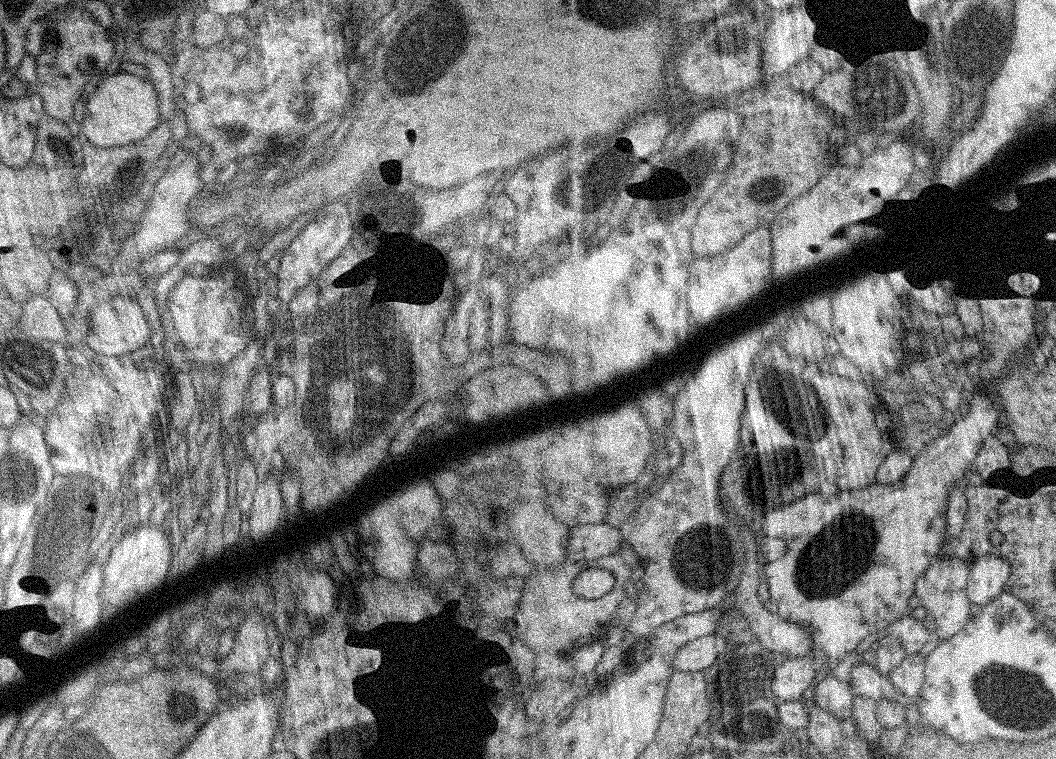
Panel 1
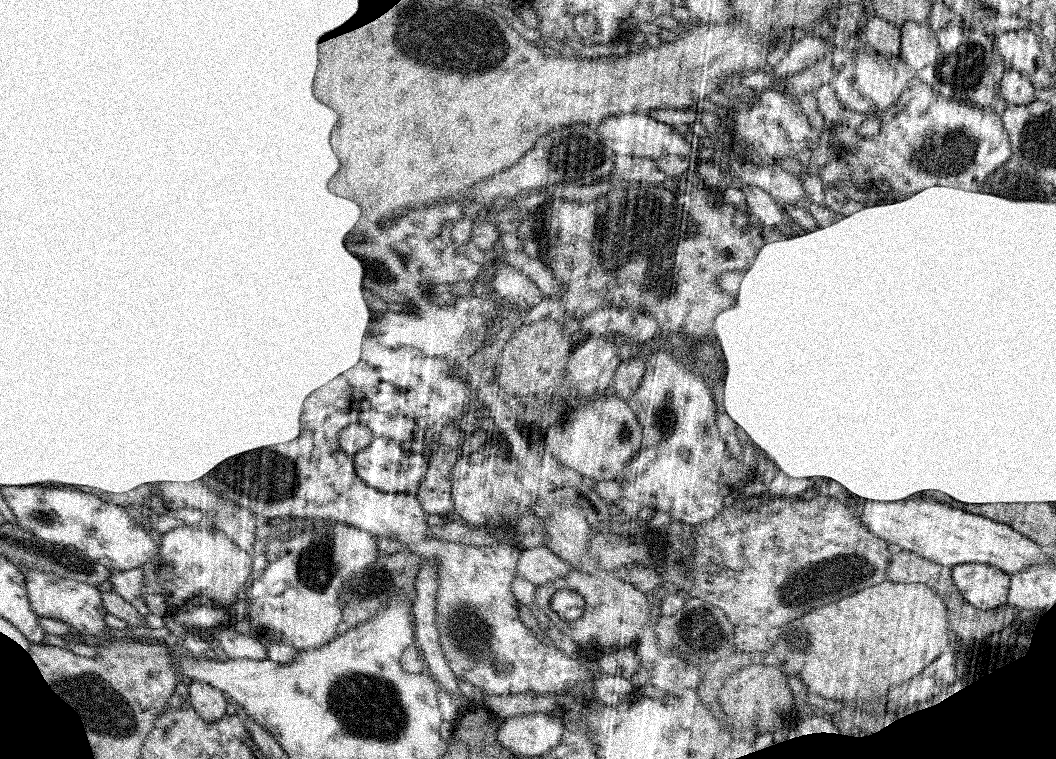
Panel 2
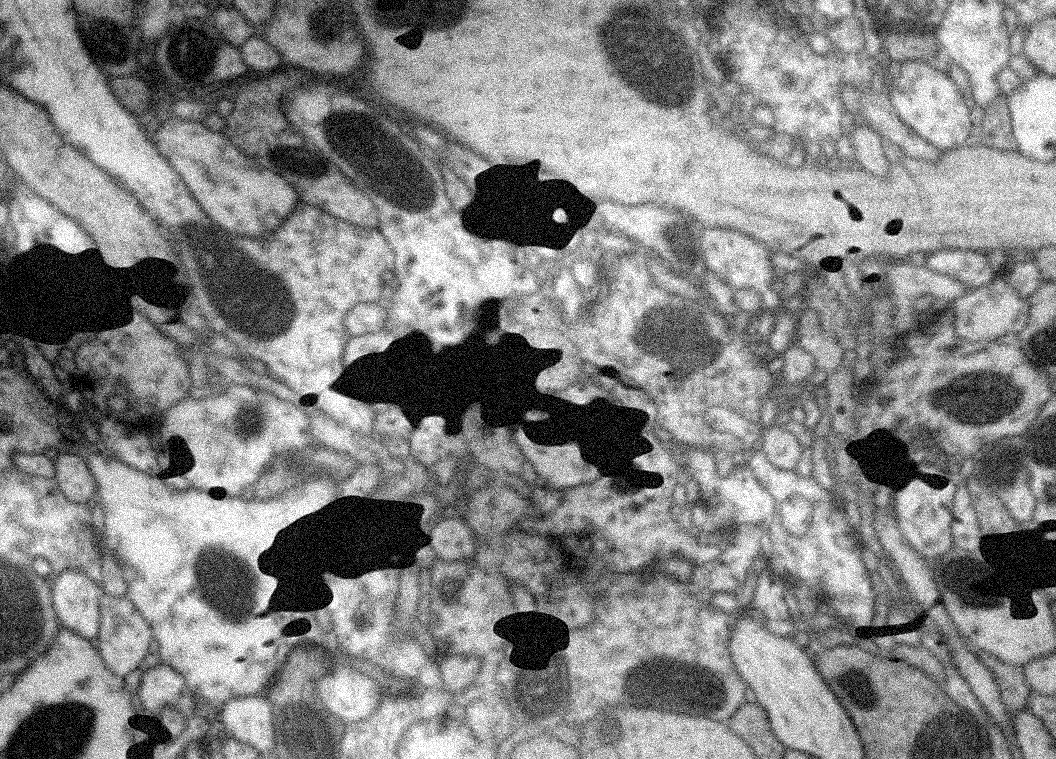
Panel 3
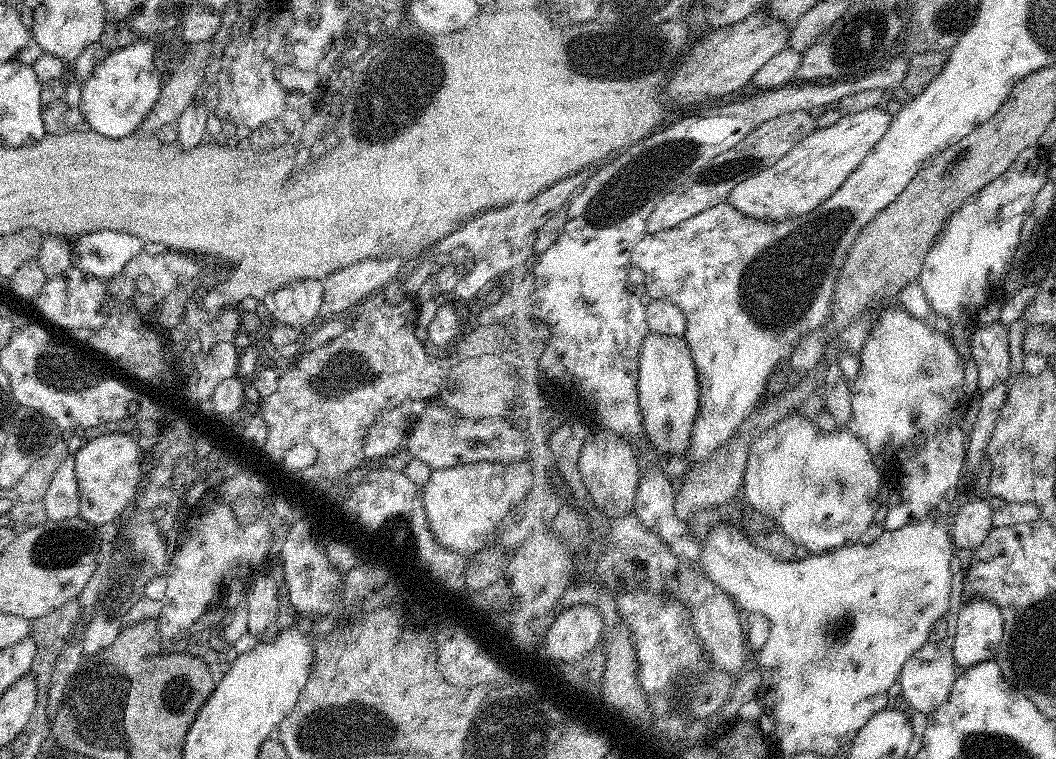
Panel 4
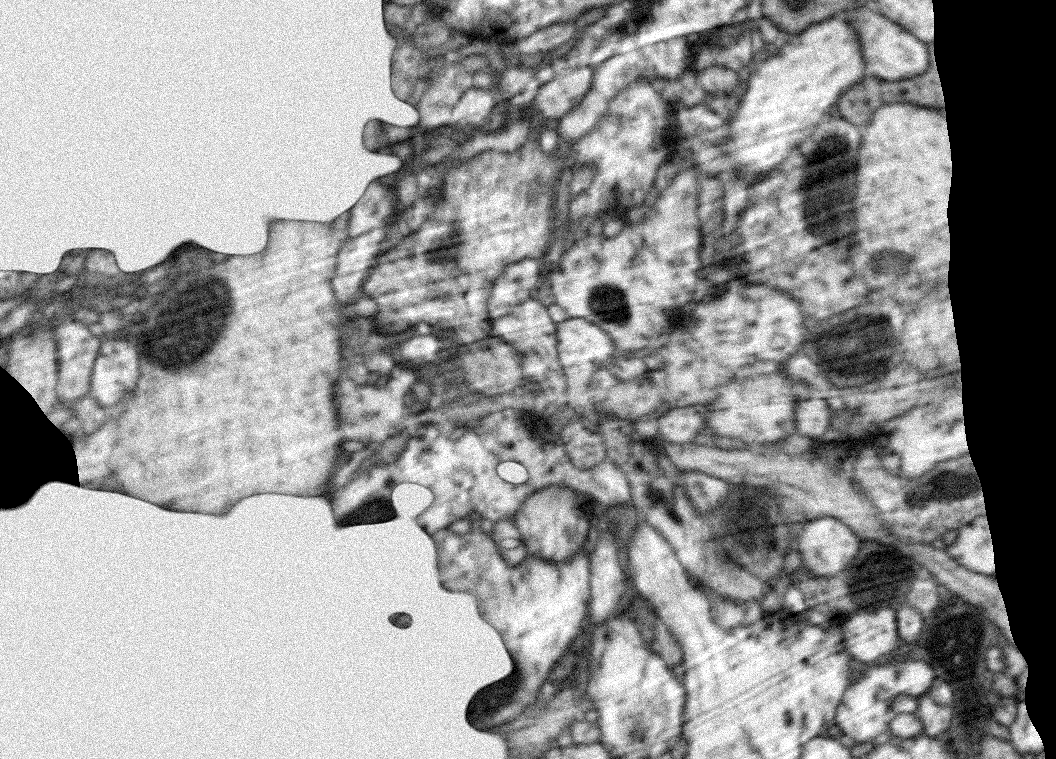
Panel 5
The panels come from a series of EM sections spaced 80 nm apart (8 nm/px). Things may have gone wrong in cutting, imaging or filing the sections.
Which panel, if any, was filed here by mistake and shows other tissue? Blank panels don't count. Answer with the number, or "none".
none

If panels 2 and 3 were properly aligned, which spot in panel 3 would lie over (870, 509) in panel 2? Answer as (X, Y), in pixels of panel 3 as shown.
(756, 643)

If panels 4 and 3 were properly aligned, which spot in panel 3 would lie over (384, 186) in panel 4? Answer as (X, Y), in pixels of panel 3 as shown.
(644, 140)

